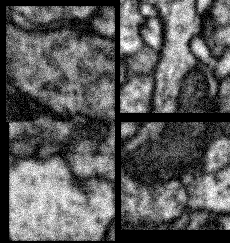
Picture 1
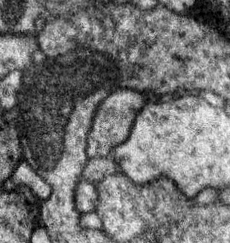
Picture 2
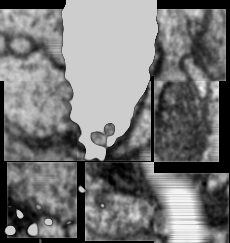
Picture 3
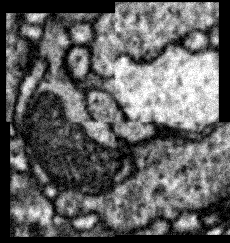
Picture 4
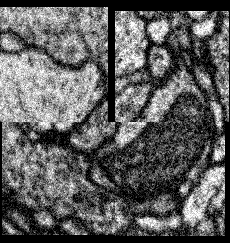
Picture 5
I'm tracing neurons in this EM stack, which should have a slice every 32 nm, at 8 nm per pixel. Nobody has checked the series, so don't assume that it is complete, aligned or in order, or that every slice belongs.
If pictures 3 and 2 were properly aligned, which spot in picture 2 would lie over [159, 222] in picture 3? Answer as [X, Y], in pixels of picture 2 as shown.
[62, 38]

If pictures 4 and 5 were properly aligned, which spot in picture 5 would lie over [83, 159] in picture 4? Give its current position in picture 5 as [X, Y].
[148, 158]

